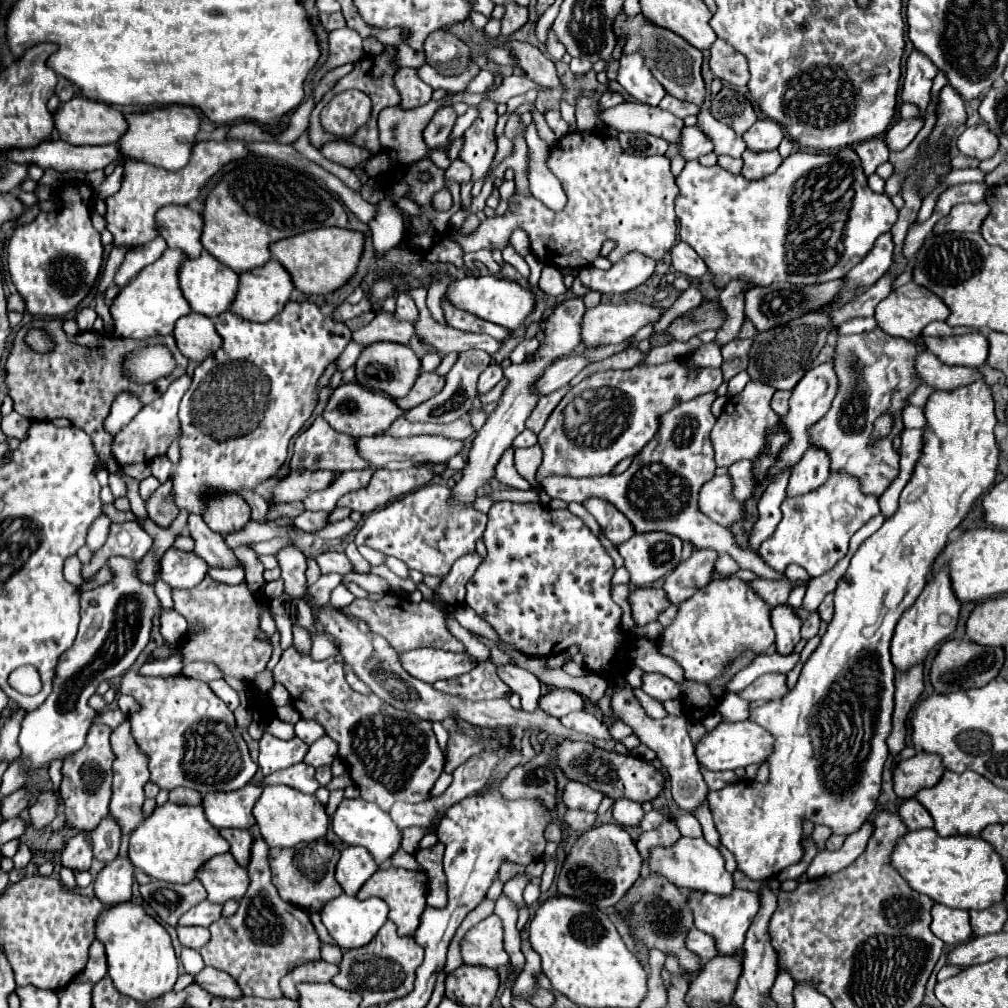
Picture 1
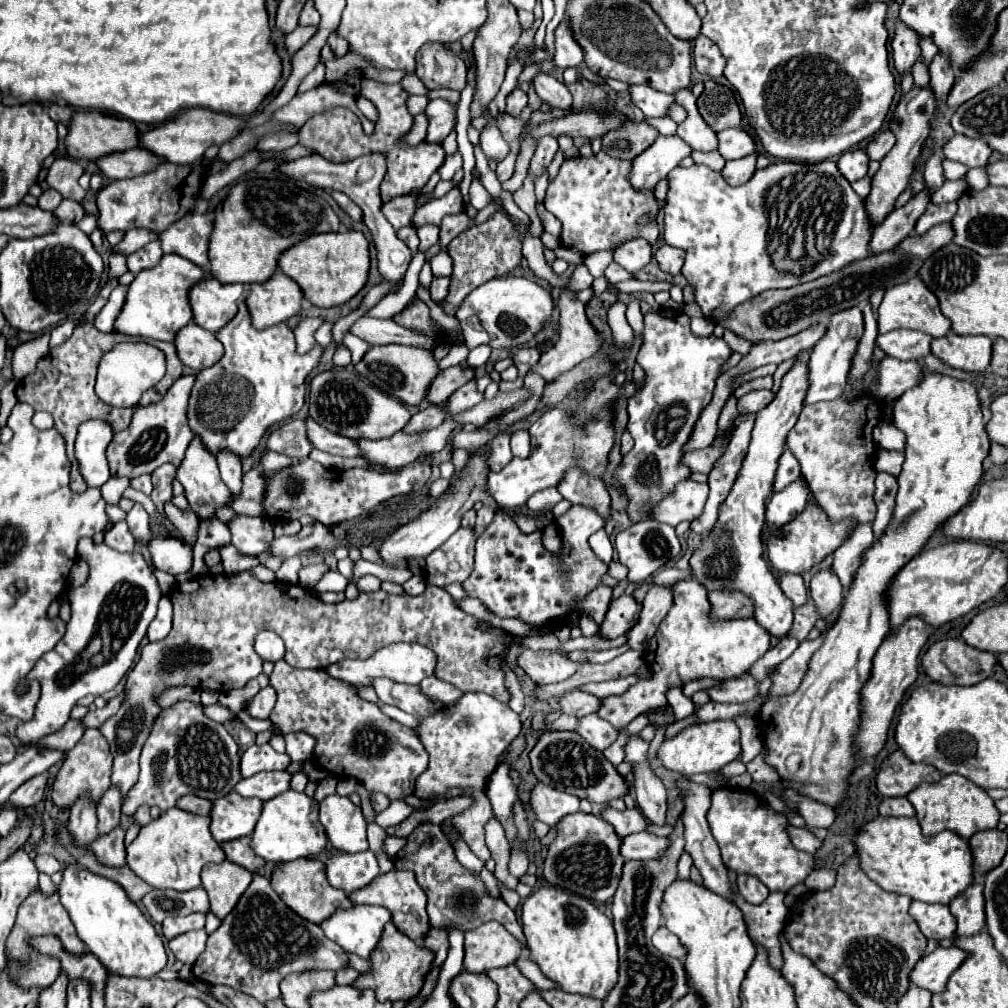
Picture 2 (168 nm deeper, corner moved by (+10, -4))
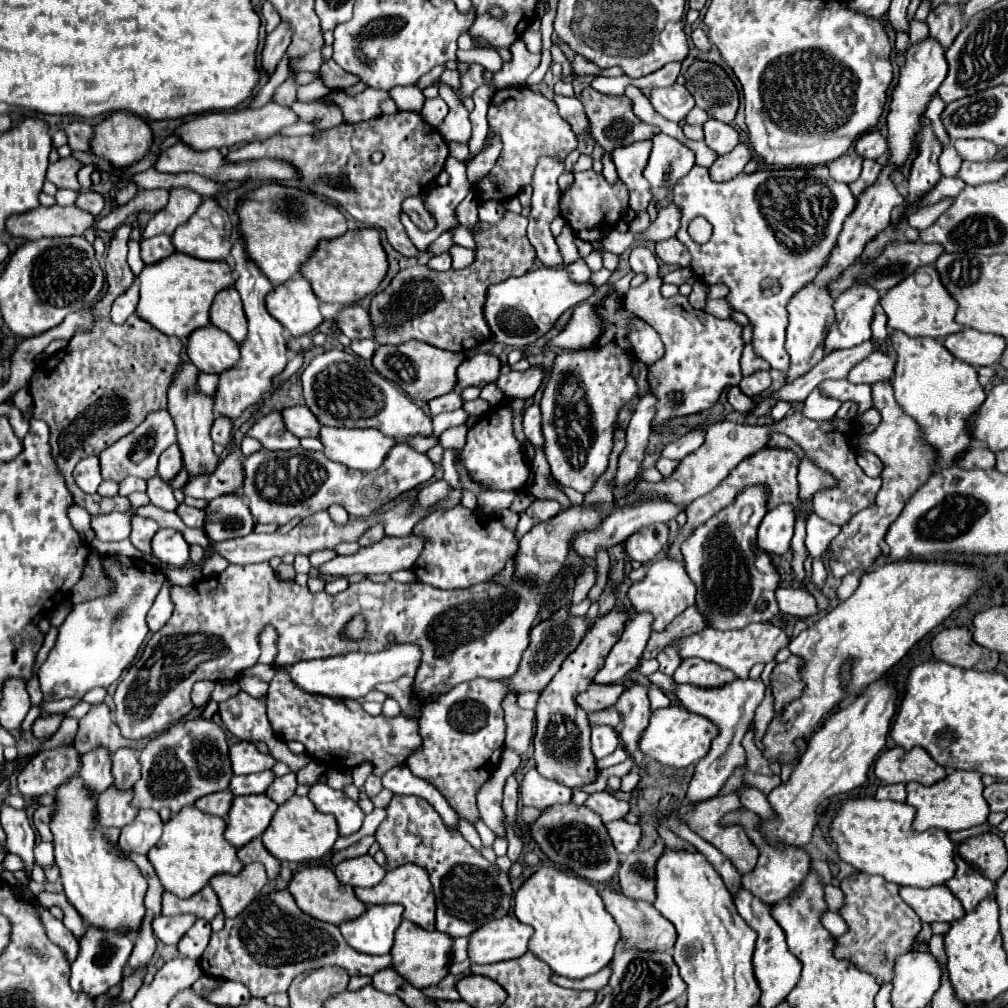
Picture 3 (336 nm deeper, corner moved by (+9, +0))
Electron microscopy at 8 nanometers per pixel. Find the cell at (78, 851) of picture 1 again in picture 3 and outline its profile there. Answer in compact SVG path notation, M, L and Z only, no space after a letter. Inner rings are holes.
M95 749L93 753L87 753L83 757L83 767L79 775L83 779L85 789L93 793L93 799L97 799L113 783L109 753L105 749Z

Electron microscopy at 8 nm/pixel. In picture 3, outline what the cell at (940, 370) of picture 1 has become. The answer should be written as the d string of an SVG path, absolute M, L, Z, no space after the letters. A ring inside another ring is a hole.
M871 353L865 361L857 363L851 369L847 381L867 385L873 385L877 381L889 381L893 377L893 365L895 365L893 357L887 357L883 353Z

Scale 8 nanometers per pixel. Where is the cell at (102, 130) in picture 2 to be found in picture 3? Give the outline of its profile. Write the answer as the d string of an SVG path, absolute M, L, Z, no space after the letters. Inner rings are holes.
M111 113L91 137L91 153L107 159L113 167L129 167L149 151L153 133L149 125L131 113Z

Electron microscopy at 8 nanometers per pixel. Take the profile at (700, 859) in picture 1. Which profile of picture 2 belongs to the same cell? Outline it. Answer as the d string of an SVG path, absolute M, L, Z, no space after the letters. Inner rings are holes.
M642 831L642 833L630 833L622 837L620 851L624 859L642 859L644 861L644 859L660 857L660 851L664 851L666 847L668 847L668 839Z

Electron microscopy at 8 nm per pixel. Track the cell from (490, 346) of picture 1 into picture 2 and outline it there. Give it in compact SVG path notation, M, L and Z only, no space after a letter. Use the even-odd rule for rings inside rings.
M362 315L354 321L354 325L348 329L348 333L368 341L370 345L388 345L388 343L400 343L400 345L416 345L424 349L434 349L436 341L432 337L420 337L414 329L404 329L402 325L396 325L392 319L374 319L368 315Z

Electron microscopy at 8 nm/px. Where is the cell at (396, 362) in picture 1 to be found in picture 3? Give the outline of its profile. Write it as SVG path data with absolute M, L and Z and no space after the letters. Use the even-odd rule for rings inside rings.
M407 341L405 345L379 345L373 353L373 367L377 373L381 373L385 379L405 385L405 393L417 401L417 403L427 403L435 397L441 397L449 391L455 389L455 369L459 363L465 359L463 353L451 353L443 349L435 349L431 345L425 345L423 341Z

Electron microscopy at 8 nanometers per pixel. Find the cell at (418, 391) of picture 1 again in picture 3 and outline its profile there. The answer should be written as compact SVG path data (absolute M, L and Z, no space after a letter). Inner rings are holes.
M475 353L457 367L457 387L485 387L499 377L501 361L491 353Z

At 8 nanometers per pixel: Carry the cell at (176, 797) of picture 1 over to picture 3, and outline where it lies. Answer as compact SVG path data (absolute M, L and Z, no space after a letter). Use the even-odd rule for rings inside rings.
M221 791L221 793L211 793L211 795L205 795L205 797L199 797L197 801L197 809L199 811L205 811L209 815L219 815L219 817L225 817L229 807L231 807L231 799L233 799L233 793L231 791Z

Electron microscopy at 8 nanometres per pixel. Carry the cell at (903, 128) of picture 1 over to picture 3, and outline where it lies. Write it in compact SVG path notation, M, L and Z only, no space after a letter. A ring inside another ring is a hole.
M869 131L857 141L855 149L863 159L877 159L887 151L885 135L881 131Z

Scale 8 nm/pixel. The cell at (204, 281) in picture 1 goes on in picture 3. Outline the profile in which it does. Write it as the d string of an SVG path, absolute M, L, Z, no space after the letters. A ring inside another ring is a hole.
M233 285L217 293L217 297L213 299L213 305L209 309L209 323L229 333L237 343L245 339L247 319L241 307L241 297Z

